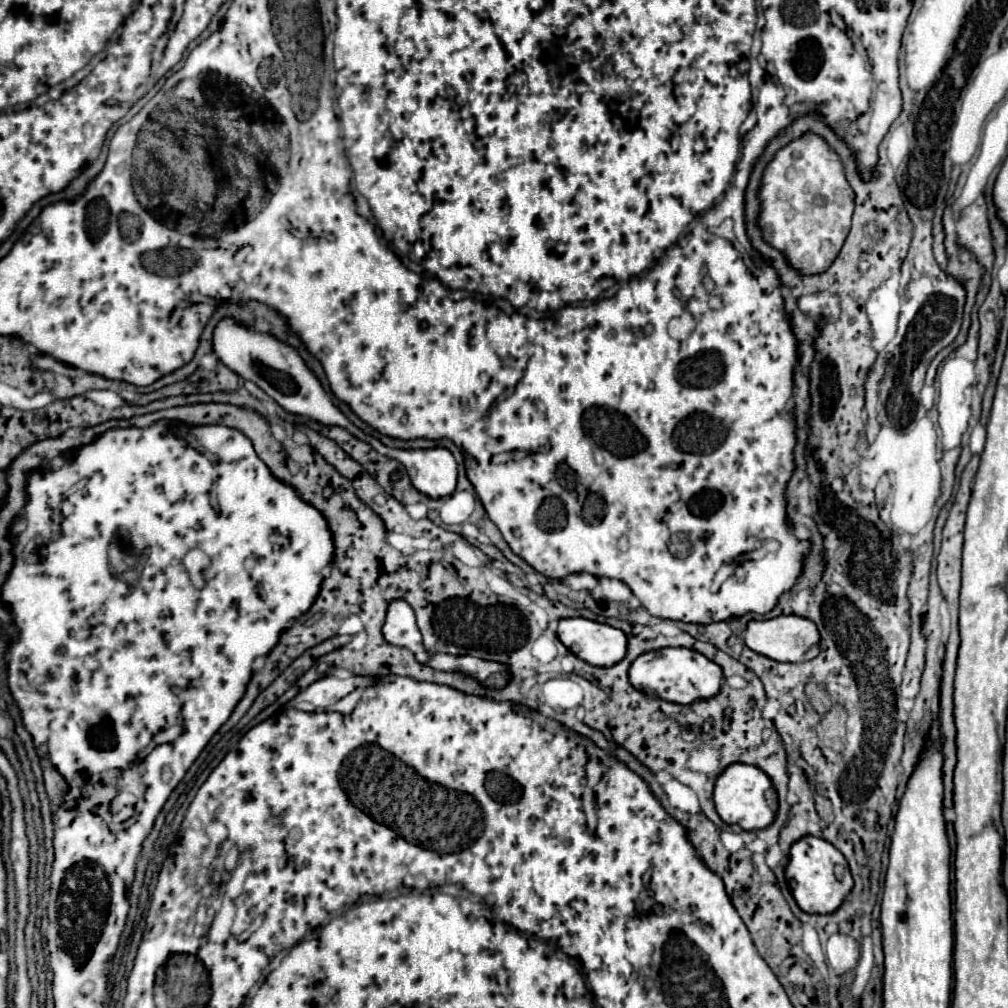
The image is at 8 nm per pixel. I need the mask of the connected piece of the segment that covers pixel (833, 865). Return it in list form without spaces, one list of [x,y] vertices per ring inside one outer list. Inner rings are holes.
[[[805,835],[791,845],[789,861],[785,867],[785,879],[797,905],[805,913],[833,913],[845,901],[853,887],[853,879],[845,857],[831,843],[813,835]],[[837,869],[843,871],[839,873]]]

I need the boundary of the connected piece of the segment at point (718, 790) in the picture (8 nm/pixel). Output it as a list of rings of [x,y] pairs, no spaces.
[[[733,763],[717,777],[717,783],[715,783],[713,797],[715,797],[717,813],[725,823],[729,825],[737,823],[745,831],[763,829],[775,817],[775,799],[769,799],[771,789],[773,789],[771,779],[759,767],[745,765],[745,763]]]

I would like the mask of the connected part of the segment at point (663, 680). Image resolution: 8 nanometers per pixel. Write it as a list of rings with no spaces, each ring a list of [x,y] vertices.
[[[665,647],[657,651],[647,651],[639,655],[629,667],[629,681],[637,691],[681,705],[689,705],[695,699],[713,697],[721,687],[721,679],[723,679],[723,671],[717,663],[685,647]]]

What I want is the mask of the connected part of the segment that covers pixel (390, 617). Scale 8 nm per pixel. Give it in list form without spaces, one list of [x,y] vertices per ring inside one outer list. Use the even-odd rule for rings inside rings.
[[[401,599],[393,601],[389,605],[385,627],[383,627],[385,641],[393,645],[405,645],[409,651],[413,651],[413,633],[419,633],[415,625],[413,609]]]

